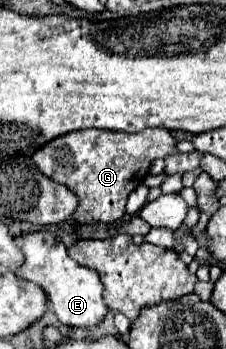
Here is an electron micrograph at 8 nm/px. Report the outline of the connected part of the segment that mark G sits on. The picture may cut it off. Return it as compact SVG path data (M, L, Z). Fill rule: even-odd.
M76 130L54 138L32 154L34 164L44 176L68 186L78 194L78 210L74 222L116 222L126 214L128 194L144 182L156 158L178 152L168 130L142 130L138 134L122 134L114 130Z

